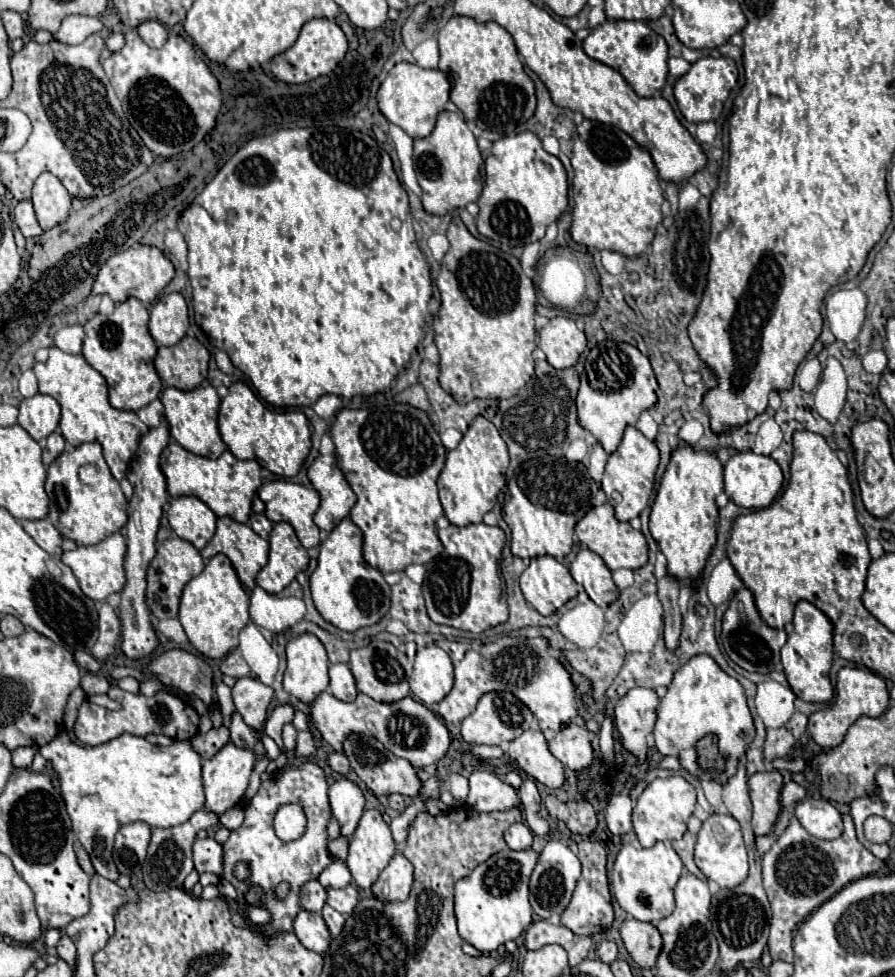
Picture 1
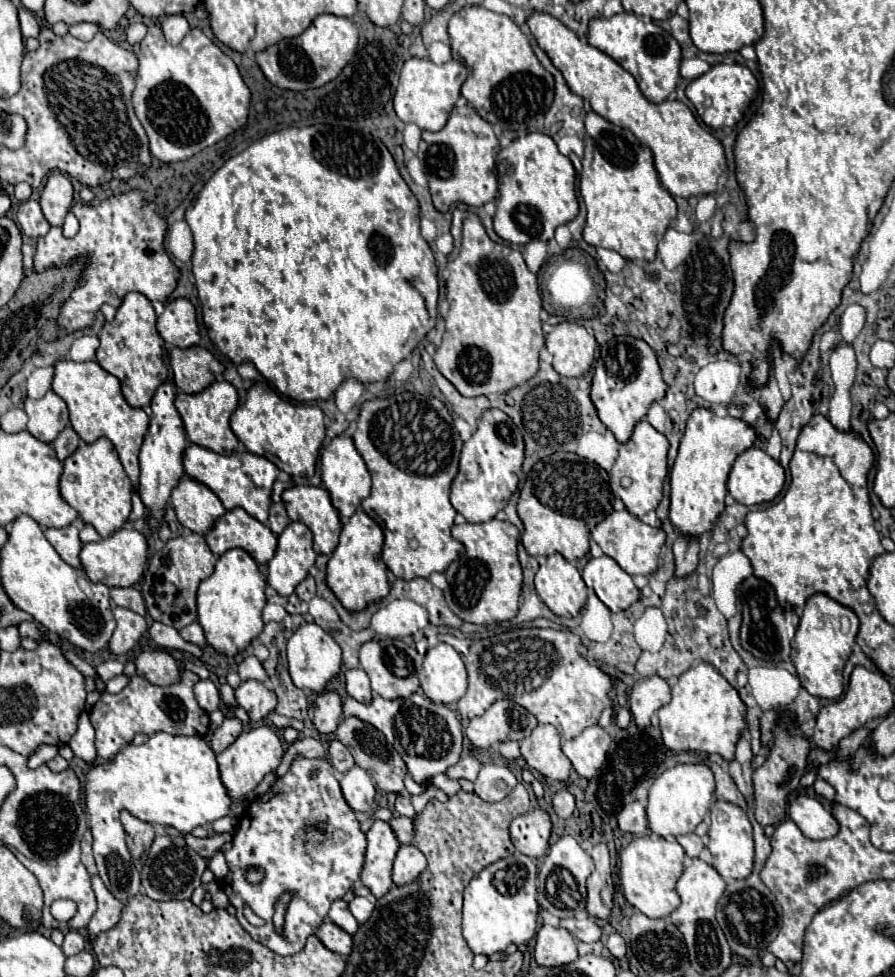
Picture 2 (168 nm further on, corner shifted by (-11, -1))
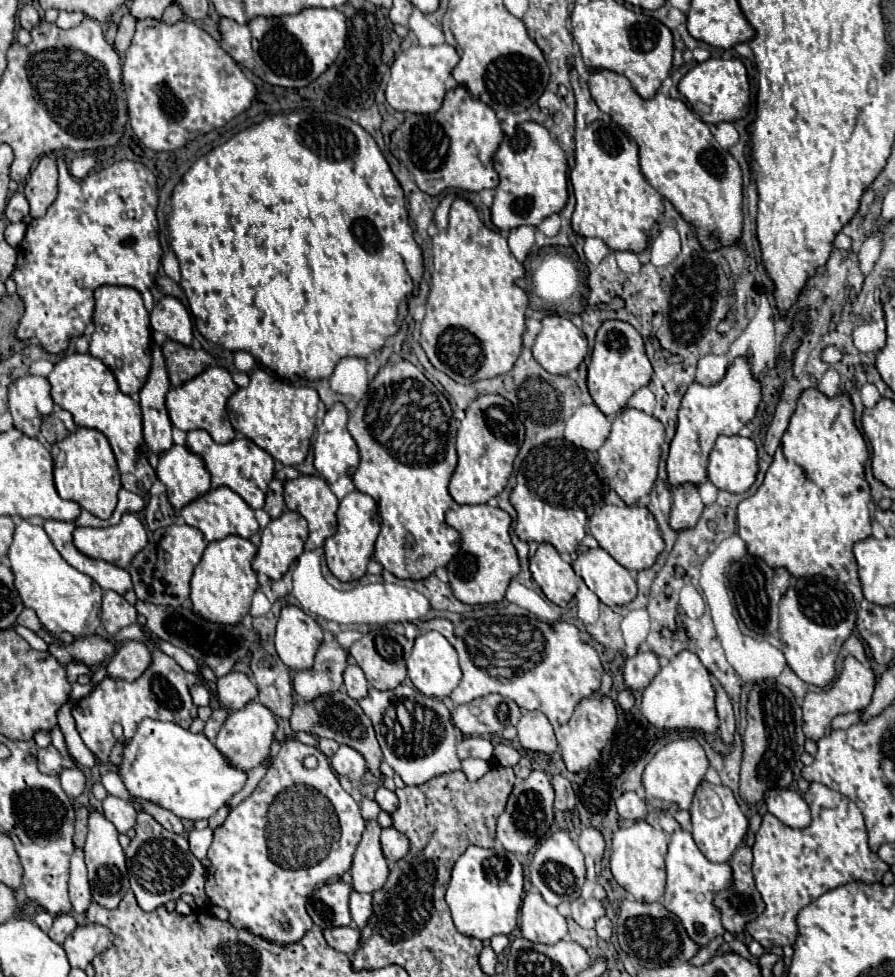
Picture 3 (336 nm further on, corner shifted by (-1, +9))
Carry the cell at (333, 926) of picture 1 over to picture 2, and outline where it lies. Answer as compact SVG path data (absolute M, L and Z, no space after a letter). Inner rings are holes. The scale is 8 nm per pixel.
M336 900L332 906L330 906L330 912L328 912L328 918L340 926L344 932L348 934L354 934L360 926L356 922L356 918L352 916L352 912L348 910L348 904L344 900Z

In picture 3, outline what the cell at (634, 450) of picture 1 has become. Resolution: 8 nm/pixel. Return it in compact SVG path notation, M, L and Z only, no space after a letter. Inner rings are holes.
M624 408L614 418L610 436L598 450L598 458L610 486L628 506L636 504L642 496L646 496L652 490L658 474L662 442L664 442L664 426L654 416L648 416L636 408Z

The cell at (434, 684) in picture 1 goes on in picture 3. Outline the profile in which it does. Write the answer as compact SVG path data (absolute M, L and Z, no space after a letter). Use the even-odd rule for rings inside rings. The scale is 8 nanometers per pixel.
M440 632L420 634L414 642L412 654L408 658L408 676L410 676L412 684L424 696L434 696L434 698L450 696L450 692L458 686L458 682L462 678L462 672L460 672L460 666L458 666L458 654L452 648L452 644Z

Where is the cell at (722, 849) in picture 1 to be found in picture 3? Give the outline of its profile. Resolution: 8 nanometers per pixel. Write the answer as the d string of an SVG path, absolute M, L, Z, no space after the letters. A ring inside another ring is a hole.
M702 782L694 794L690 814L692 814L692 826L694 826L692 836L700 852L704 852L704 856L716 864L728 862L734 850L744 842L744 836L748 830L748 820L742 814L732 790L726 786L714 786L710 782Z

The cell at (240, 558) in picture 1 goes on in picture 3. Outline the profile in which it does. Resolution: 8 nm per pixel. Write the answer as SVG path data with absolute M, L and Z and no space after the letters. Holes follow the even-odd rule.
M220 486L216 490L210 490L206 492L204 496L200 496L198 500L194 500L194 504L188 504L180 510L184 522L188 526L194 526L198 528L204 538L208 542L216 542L216 540L222 540L230 534L236 534L236 536L242 536L242 538L252 538L252 534L256 534L260 530L258 526L258 520L254 516L254 510L236 494L232 492L230 488L226 486Z

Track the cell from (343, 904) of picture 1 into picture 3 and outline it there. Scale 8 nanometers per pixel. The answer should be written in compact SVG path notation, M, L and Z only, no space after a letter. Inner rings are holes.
M356 890L350 892L350 912L352 920L358 928L364 928L372 914L372 894L360 894Z

